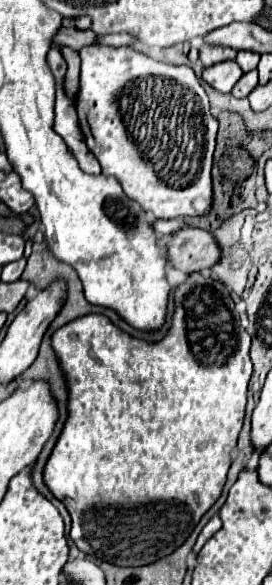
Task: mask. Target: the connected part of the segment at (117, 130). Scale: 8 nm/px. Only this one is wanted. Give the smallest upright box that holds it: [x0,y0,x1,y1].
[76,46,218,218]

